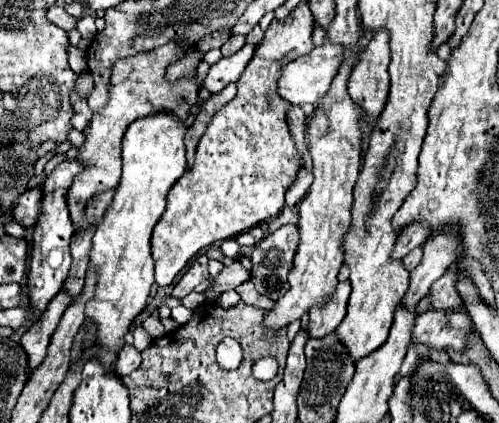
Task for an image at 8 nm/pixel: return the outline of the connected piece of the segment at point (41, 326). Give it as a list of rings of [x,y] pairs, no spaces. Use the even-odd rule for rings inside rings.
[[[64,290],[60,294],[56,294],[56,298],[52,298],[52,302],[48,304],[48,308],[44,310],[44,314],[40,316],[40,320],[36,320],[36,324],[32,324],[24,334],[22,334],[22,346],[28,354],[28,372],[32,372],[46,356],[46,348],[50,342],[52,332],[56,330],[64,310],[70,306],[68,302],[68,294],[64,294]]]

